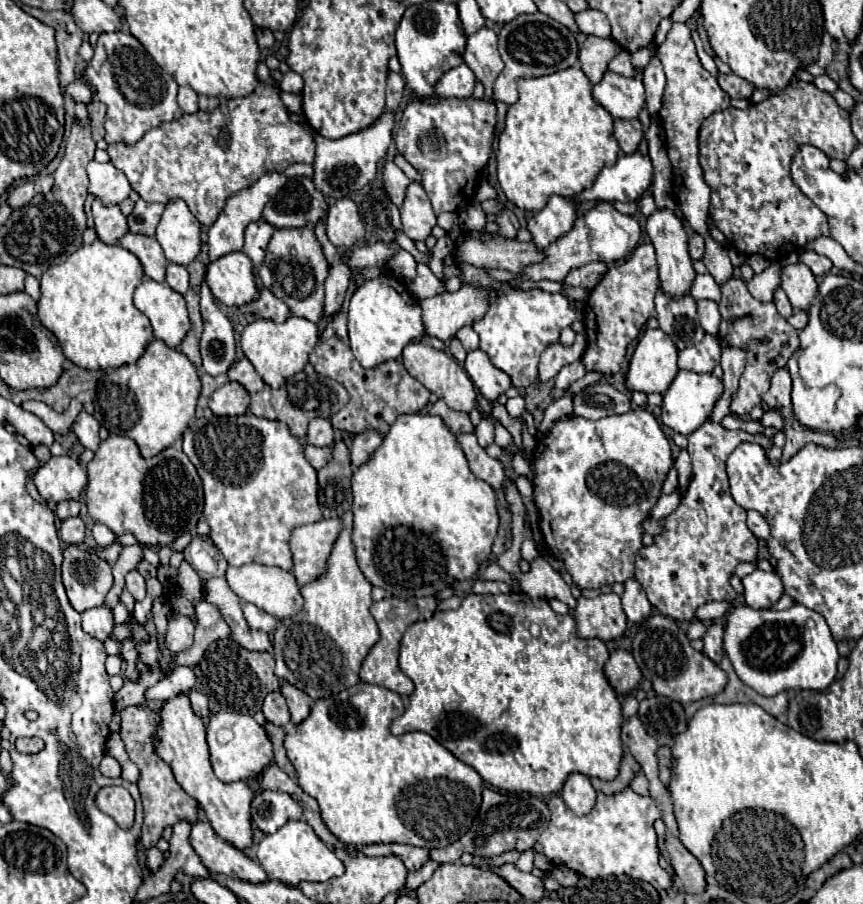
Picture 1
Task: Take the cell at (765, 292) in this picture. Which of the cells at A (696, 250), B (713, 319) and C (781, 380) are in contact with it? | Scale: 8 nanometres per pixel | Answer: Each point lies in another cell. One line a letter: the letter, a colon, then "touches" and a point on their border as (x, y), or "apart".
A: apart
B: apart
C: apart

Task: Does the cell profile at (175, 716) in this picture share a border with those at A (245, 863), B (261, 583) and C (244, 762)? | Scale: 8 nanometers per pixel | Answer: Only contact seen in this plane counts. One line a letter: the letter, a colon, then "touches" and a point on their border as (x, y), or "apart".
A: touches (226, 838)
B: apart
C: touches (211, 763)

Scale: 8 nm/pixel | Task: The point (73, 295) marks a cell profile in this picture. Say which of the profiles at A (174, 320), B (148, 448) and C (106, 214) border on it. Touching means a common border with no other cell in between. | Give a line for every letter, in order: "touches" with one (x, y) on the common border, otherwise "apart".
A: touches (139, 309)
B: touches (130, 363)
C: touches (106, 242)

